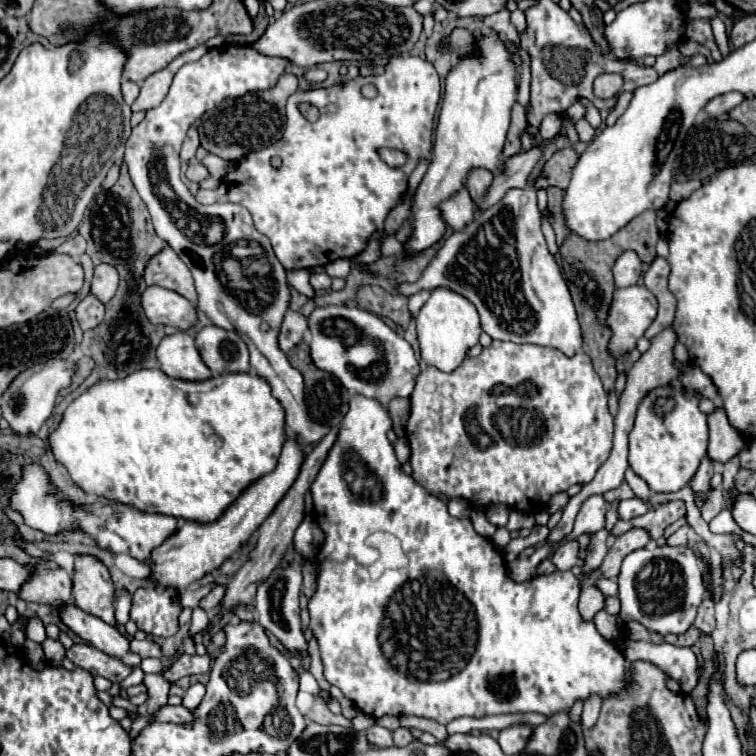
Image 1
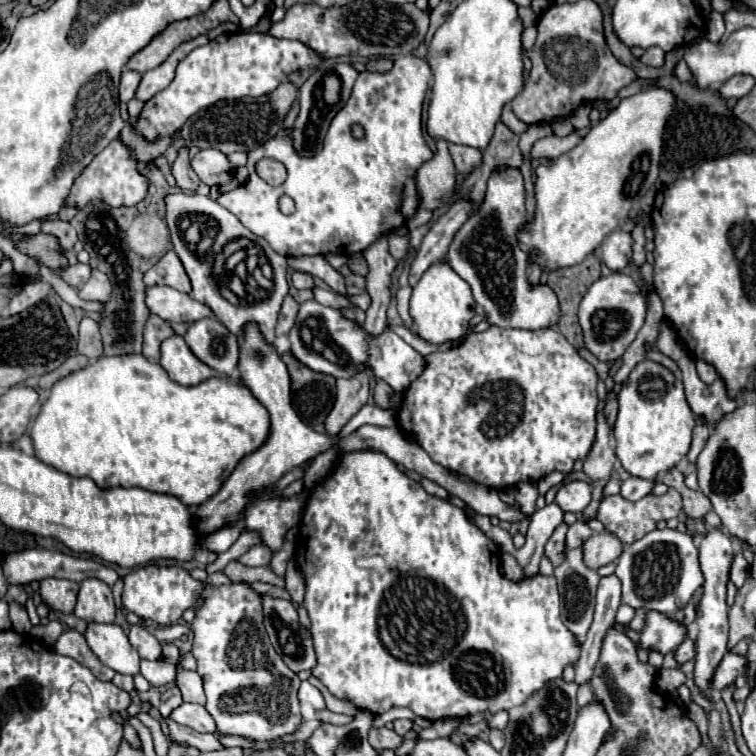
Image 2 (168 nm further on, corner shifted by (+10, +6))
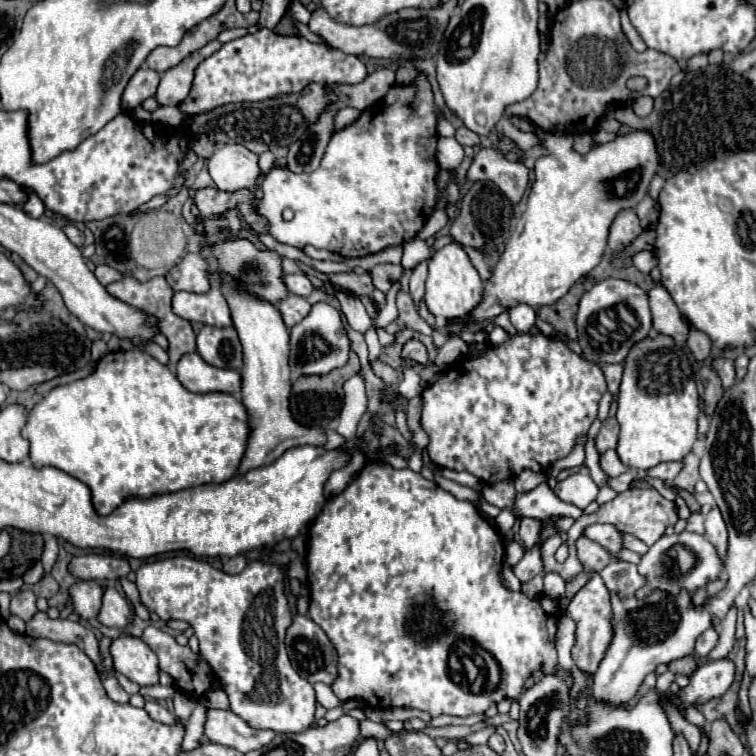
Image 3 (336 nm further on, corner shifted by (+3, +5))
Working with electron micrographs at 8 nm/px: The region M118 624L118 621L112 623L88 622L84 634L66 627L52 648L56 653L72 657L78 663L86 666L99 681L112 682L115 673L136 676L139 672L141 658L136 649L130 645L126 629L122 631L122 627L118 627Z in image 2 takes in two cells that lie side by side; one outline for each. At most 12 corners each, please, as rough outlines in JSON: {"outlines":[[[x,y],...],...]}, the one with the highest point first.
{"outlines":[[[88,622],[90,650],[115,673],[136,676],[141,658],[127,631]],[[66,627],[52,648],[86,666],[99,681],[114,670],[90,650],[84,635]]]}

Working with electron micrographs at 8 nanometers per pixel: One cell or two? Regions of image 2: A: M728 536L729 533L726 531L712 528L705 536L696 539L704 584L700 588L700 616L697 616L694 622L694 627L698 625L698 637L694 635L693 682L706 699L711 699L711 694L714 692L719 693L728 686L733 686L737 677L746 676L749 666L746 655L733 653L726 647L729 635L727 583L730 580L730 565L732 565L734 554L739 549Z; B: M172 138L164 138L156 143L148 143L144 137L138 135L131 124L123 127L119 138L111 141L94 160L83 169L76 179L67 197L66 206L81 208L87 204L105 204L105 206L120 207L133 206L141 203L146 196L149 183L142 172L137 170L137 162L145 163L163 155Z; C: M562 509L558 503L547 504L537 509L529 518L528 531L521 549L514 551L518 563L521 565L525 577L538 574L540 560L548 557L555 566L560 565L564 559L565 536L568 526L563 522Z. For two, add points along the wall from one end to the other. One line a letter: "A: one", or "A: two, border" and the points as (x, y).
A: two, border (729, 650), (723, 655), (714, 669), (710, 682), (714, 691)
B: two, border (119, 137), (119, 140), (127, 148), (128, 156), (136, 162)
C: two, border (562, 521), (547, 539), (544, 545), (545, 555)

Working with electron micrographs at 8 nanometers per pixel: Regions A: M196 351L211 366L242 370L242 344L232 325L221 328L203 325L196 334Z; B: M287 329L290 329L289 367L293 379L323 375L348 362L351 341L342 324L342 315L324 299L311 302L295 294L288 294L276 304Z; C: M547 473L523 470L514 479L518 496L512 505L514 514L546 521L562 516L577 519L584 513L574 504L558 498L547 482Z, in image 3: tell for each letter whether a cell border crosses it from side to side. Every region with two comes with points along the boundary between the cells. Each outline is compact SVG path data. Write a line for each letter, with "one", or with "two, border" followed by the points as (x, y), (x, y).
A: one
B: two, border (313, 302), (308, 313), (290, 329)
C: two, border (545, 479), (535, 488), (519, 494)

